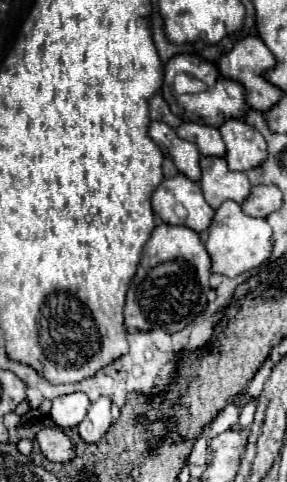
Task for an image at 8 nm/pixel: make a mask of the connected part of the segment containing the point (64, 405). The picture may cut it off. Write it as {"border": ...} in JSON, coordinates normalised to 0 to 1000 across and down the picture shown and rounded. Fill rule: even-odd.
{"border":[[[251,815],[251,820],[195,824],[181,832],[174,869],[216,890],[265,886],[293,869],[293,861],[307,853],[307,840],[314,840],[314,832],[293,815]]]}

